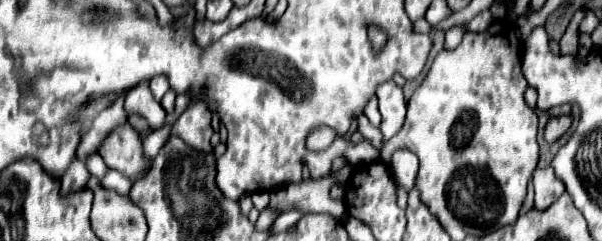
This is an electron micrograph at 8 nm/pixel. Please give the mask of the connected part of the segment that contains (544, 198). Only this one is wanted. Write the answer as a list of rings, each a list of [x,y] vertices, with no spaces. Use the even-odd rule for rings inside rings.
[[[537,168],[533,174],[533,184],[535,184],[535,208],[545,210],[553,200],[559,196],[559,184],[561,184],[561,194],[565,192],[565,184],[555,178],[553,168]]]

